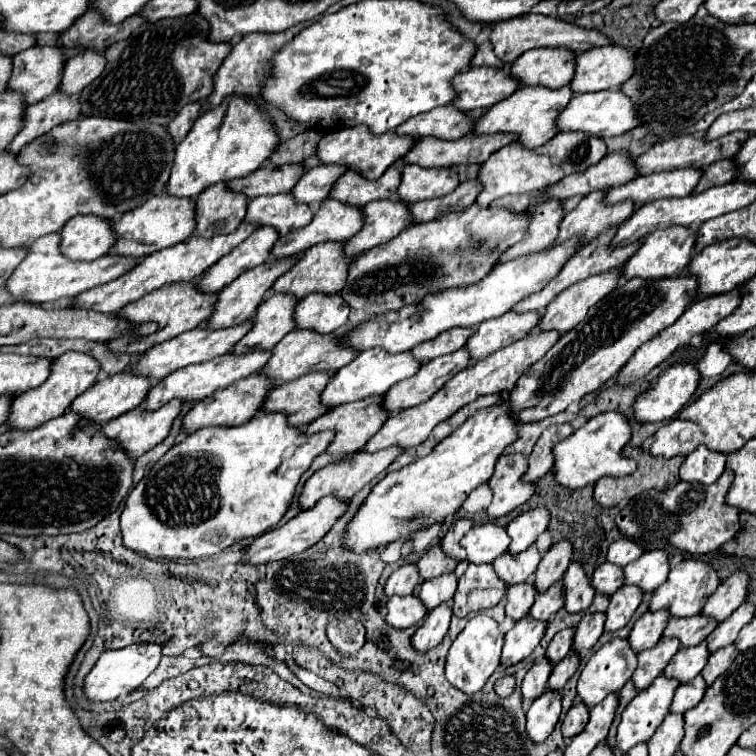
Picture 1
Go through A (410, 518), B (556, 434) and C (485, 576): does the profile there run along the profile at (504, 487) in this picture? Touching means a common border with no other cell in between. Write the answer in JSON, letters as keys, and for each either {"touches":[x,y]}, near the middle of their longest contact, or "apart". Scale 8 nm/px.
{"A":{"touches":[494,467]},"B":{"touches":[526,472]},"C":"apart"}

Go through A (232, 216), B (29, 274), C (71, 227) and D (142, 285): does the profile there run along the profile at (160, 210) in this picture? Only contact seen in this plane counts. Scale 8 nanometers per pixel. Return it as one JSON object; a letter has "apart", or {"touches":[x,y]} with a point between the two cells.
{"A":{"touches":[195,217]},"B":{"touches":[126,255]},"C":{"touches":[114,235]},"D":{"touches":[167,247]}}

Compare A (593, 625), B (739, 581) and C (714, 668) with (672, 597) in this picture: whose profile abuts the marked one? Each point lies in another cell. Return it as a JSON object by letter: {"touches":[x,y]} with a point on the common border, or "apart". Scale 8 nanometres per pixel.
{"A":"apart","B":{"touches":[709,597]},"C":"apart"}

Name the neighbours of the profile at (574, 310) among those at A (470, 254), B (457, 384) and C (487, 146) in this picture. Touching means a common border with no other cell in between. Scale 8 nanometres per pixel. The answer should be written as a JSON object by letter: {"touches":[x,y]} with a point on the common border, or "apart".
{"A":"apart","B":{"touches":[548,329]},"C":"apart"}

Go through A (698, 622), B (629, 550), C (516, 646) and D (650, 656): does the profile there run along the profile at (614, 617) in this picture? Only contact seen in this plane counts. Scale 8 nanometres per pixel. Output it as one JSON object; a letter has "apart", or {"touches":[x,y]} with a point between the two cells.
{"A":"apart","B":"apart","C":"apart","D":"apart"}

